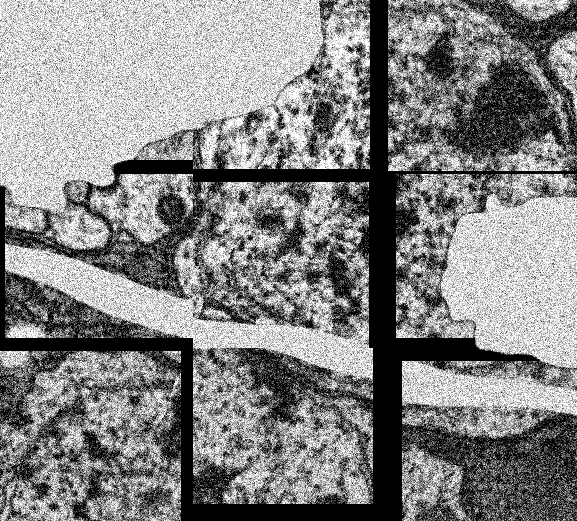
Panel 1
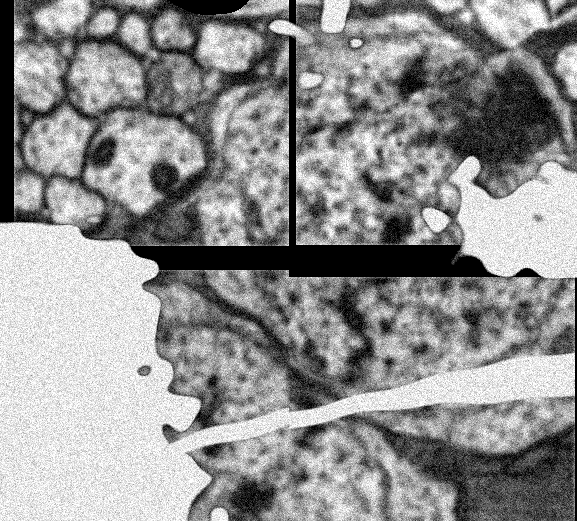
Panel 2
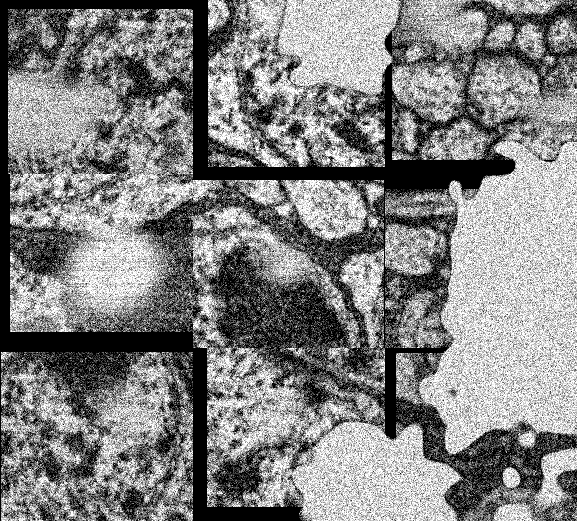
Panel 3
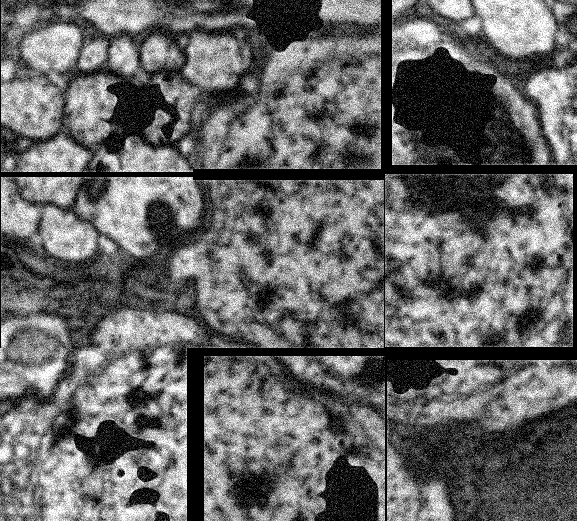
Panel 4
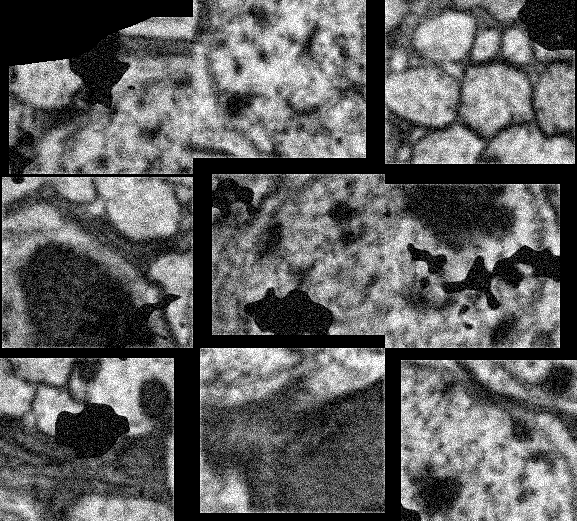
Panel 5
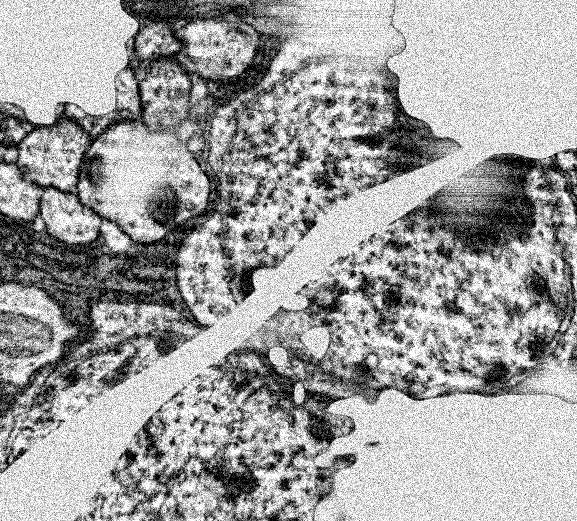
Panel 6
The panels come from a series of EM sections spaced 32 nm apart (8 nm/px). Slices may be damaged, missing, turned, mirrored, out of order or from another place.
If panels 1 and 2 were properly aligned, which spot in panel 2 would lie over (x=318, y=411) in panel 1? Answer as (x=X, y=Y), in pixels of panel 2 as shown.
(x=343, y=441)

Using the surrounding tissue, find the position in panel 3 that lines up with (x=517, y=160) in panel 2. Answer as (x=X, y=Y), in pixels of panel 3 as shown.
(x=113, y=371)

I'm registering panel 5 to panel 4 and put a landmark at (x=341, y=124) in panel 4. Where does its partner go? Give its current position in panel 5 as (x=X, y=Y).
(x=174, y=142)

